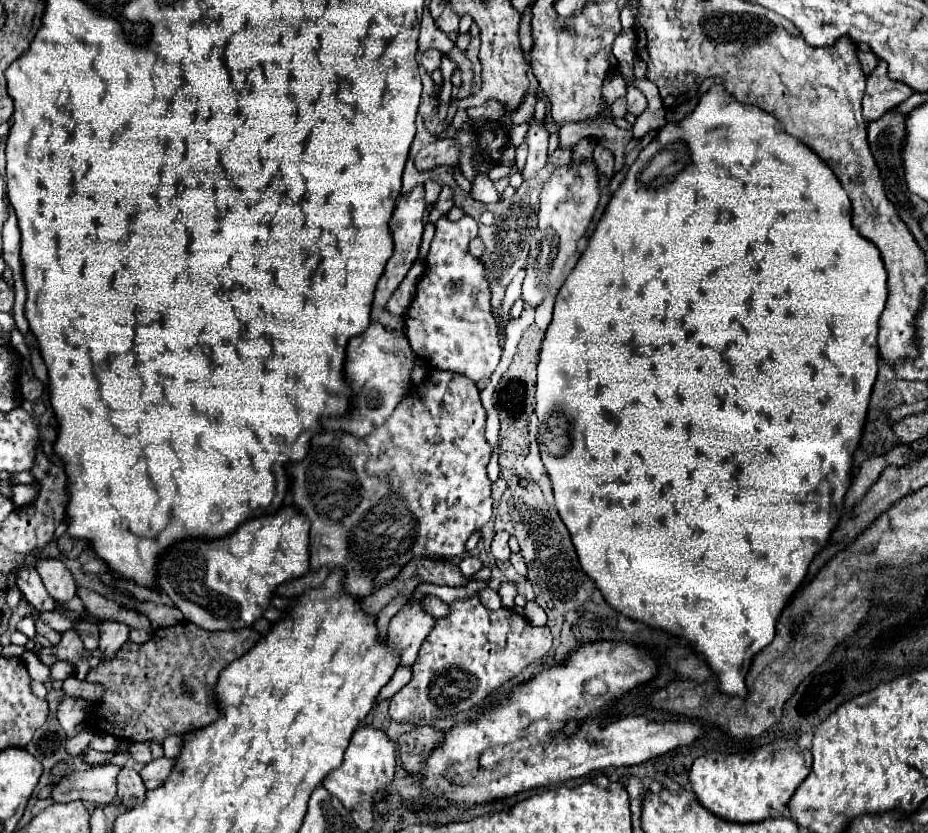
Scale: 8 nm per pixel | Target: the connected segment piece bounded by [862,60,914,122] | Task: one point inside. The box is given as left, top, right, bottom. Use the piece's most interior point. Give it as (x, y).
(882, 93)

